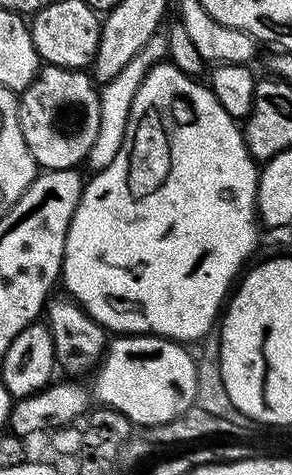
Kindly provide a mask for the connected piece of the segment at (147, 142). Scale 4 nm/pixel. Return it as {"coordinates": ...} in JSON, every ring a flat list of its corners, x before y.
{"coordinates":[[166,63,155,64,140,82,140,90,136,90,132,98,132,106,126,119,126,135,121,137,116,158,112,158,112,162,108,162,106,168,95,171,91,180,89,177,85,181,82,197,76,206,76,214,68,226,60,284,61,287,66,287,63,288,65,295,76,301,93,320,111,333,149,334,175,342,198,342,215,327,223,311,224,301,243,271,242,263,253,257,255,248,260,243,260,221,256,202,260,168,246,148,246,137,239,121,230,117,228,111,224,110,212,88,193,80,176,65]]}

